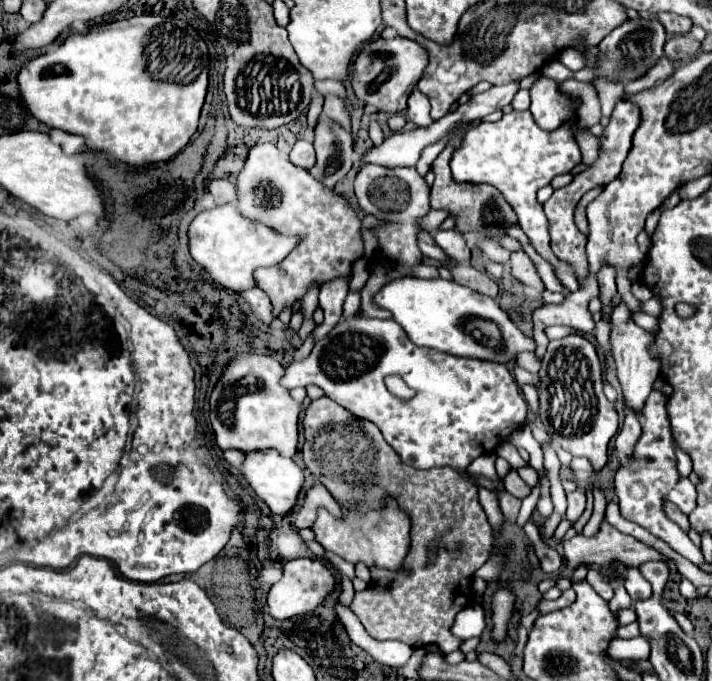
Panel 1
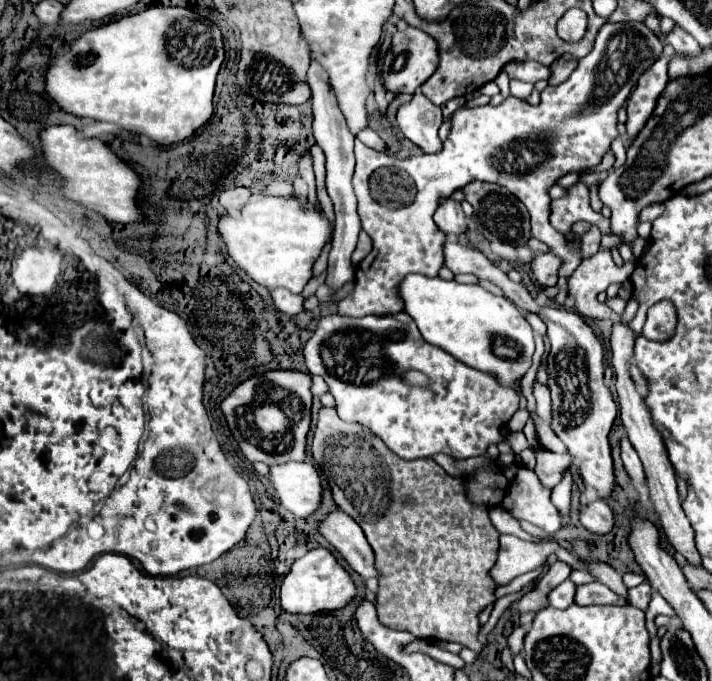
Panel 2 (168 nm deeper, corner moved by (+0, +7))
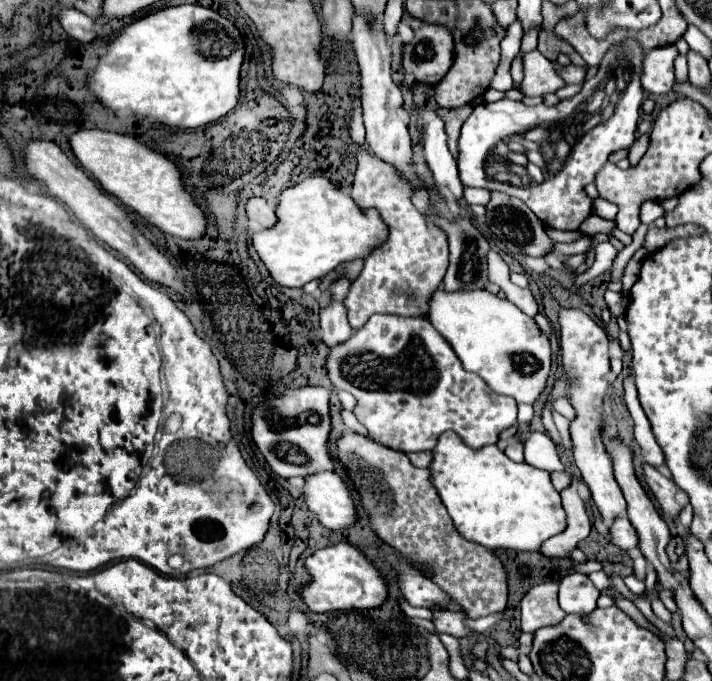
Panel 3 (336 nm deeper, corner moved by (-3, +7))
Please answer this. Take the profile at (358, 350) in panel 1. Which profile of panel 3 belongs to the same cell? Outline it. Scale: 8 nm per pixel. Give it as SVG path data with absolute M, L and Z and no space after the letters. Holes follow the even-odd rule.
M389 314L371 316L361 330L353 332L351 340L331 348L327 372L337 390L347 390L357 398L359 404L355 408L355 416L367 426L369 434L393 450L429 450L437 444L439 434L447 430L455 430L471 448L483 448L487 444L497 444L503 430L517 426L517 402L495 394L481 376L467 372L449 342L425 318Z

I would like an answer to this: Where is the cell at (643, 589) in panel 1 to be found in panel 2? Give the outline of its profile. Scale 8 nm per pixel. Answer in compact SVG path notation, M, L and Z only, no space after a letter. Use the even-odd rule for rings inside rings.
M642 582L640 586L636 588L630 588L628 590L628 604L640 608L642 612L648 610L648 604L650 604L650 598L652 598L652 588L648 582Z

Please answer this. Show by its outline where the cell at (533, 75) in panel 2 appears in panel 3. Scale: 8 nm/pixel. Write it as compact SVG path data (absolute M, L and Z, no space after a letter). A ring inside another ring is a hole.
M569 64L569 66L561 66L559 74L563 76L563 80L565 80L567 84L583 84L585 74L587 74L587 68L583 68L583 66L575 66L575 64Z

